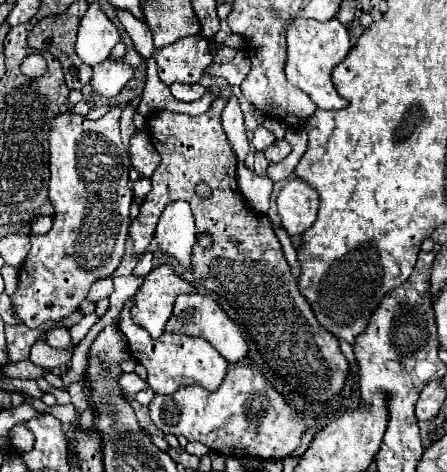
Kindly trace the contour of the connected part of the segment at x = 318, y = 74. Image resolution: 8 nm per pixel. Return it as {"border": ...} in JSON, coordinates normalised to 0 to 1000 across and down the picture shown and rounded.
{"border":[[[653,42],[644,51],[644,131],[640,131],[640,165],[685,195],[716,233],[761,233],[779,225],[747,178],[743,178],[743,148],[774,123],[779,106],[787,102],[779,64],[756,42],[711,47],[711,42]]]}

